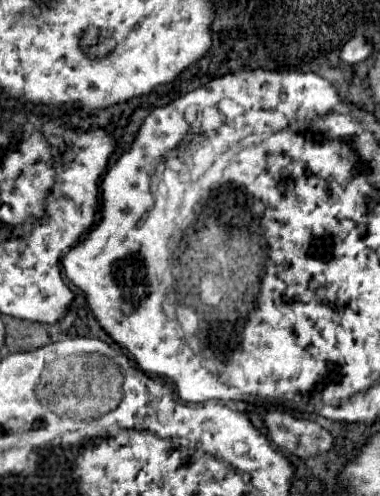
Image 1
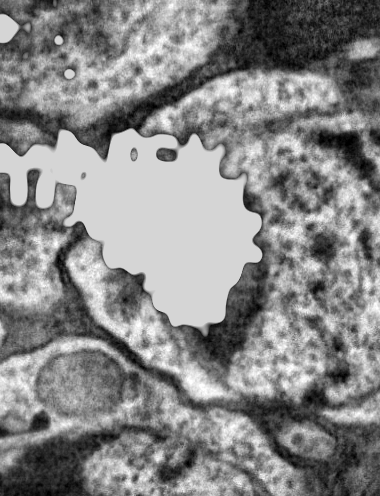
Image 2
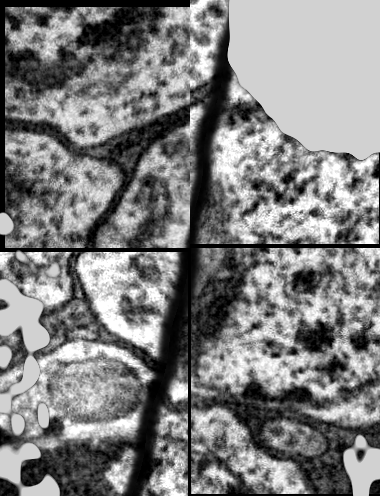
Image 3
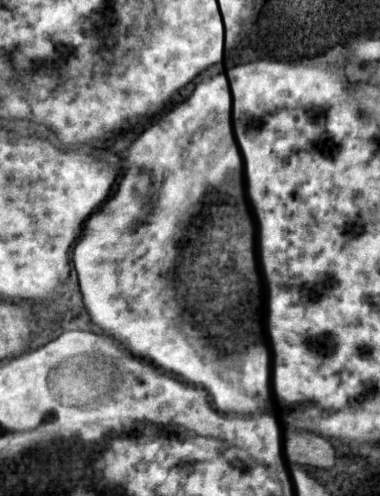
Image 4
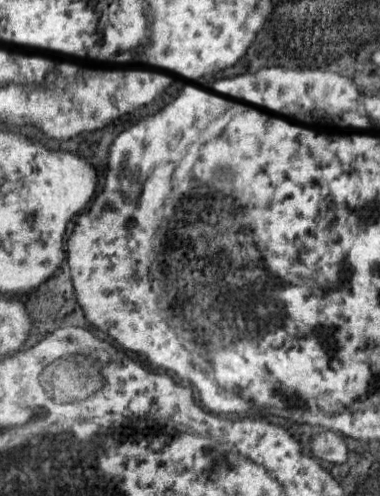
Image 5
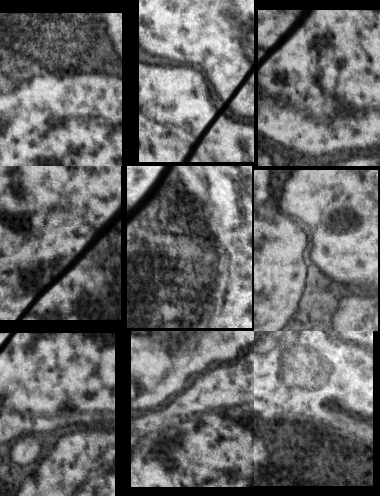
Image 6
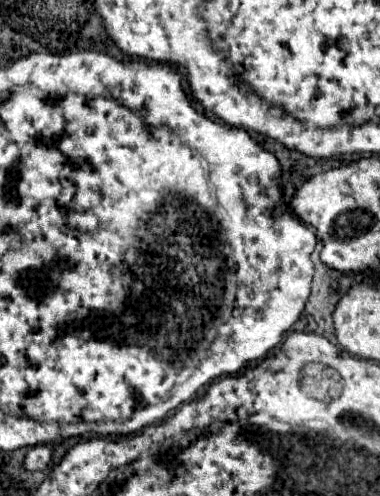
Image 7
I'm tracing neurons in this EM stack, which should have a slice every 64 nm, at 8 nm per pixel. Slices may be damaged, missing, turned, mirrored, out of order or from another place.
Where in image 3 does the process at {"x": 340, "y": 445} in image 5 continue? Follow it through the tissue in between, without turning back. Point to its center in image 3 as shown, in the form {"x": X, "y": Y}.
{"x": 286, "y": 435}

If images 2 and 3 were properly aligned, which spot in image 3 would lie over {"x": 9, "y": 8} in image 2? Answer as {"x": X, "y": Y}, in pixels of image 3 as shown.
{"x": 22, "y": 17}

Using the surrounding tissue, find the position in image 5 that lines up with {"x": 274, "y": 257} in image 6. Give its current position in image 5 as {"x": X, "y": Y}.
{"x": 99, "y": 250}

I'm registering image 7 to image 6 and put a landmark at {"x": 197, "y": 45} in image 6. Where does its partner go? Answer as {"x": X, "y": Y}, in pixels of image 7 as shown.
{"x": 181, "y": 44}

